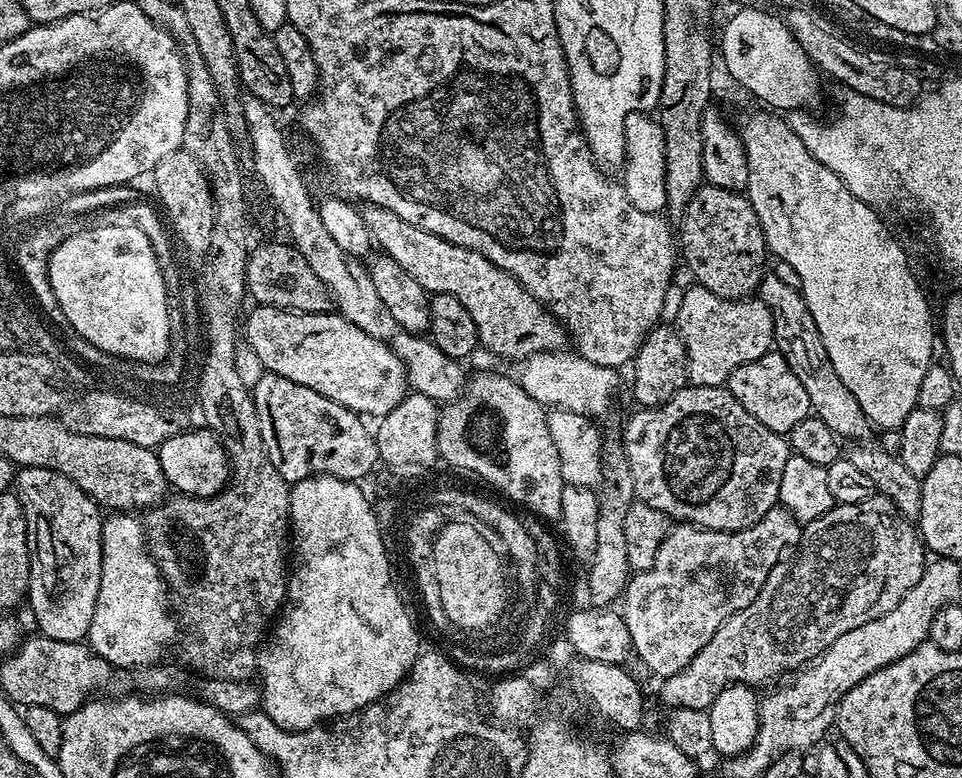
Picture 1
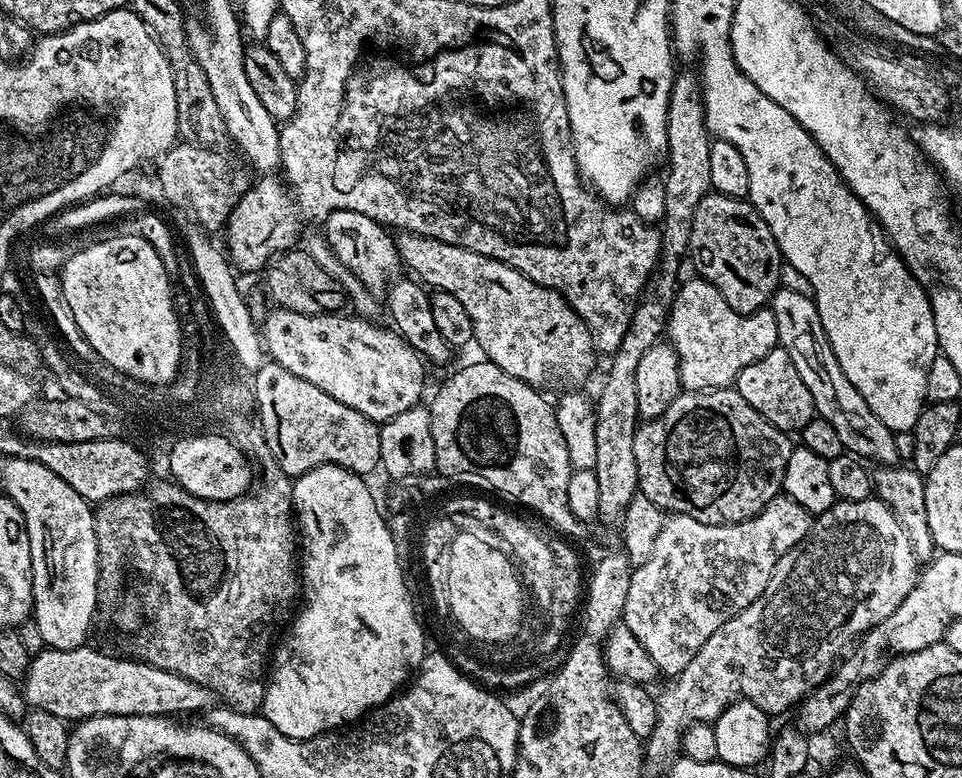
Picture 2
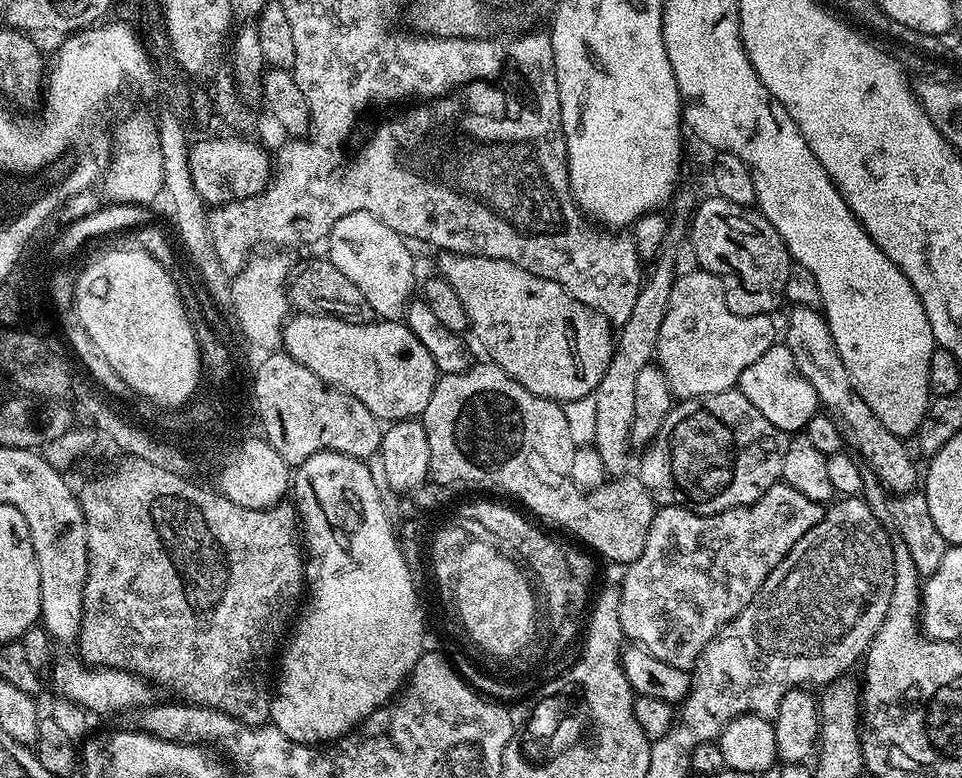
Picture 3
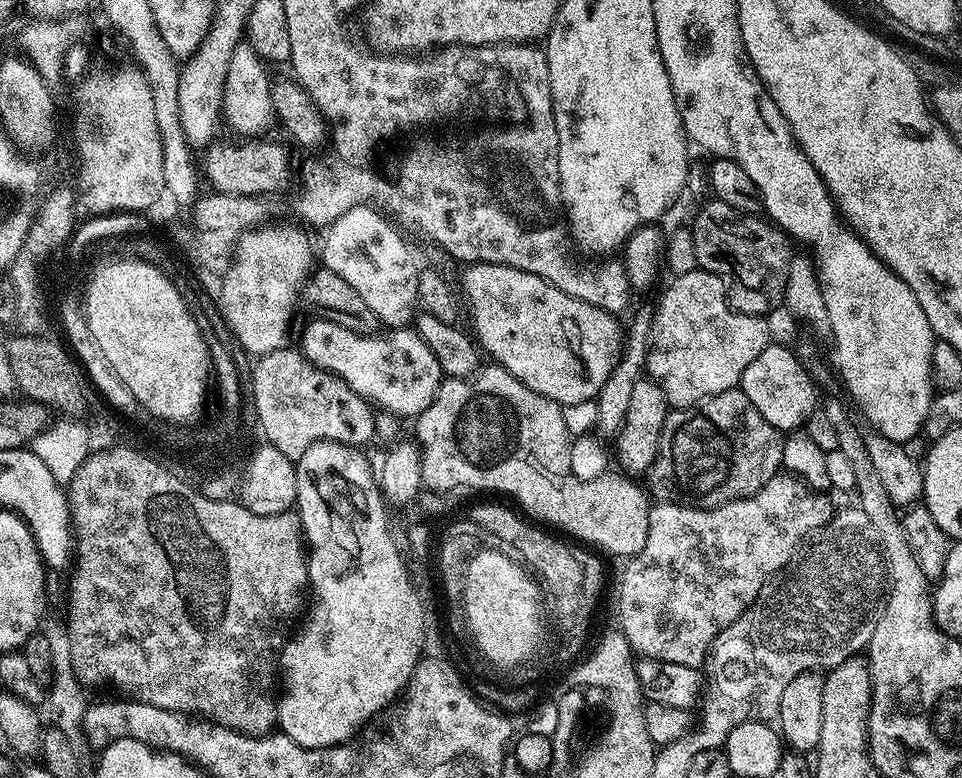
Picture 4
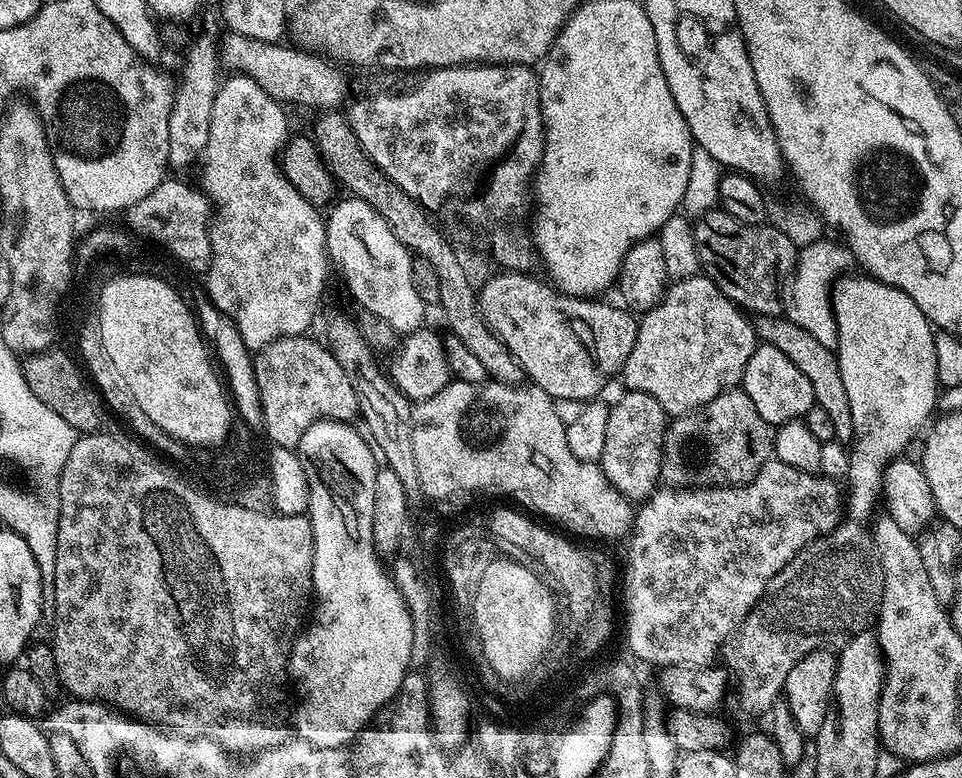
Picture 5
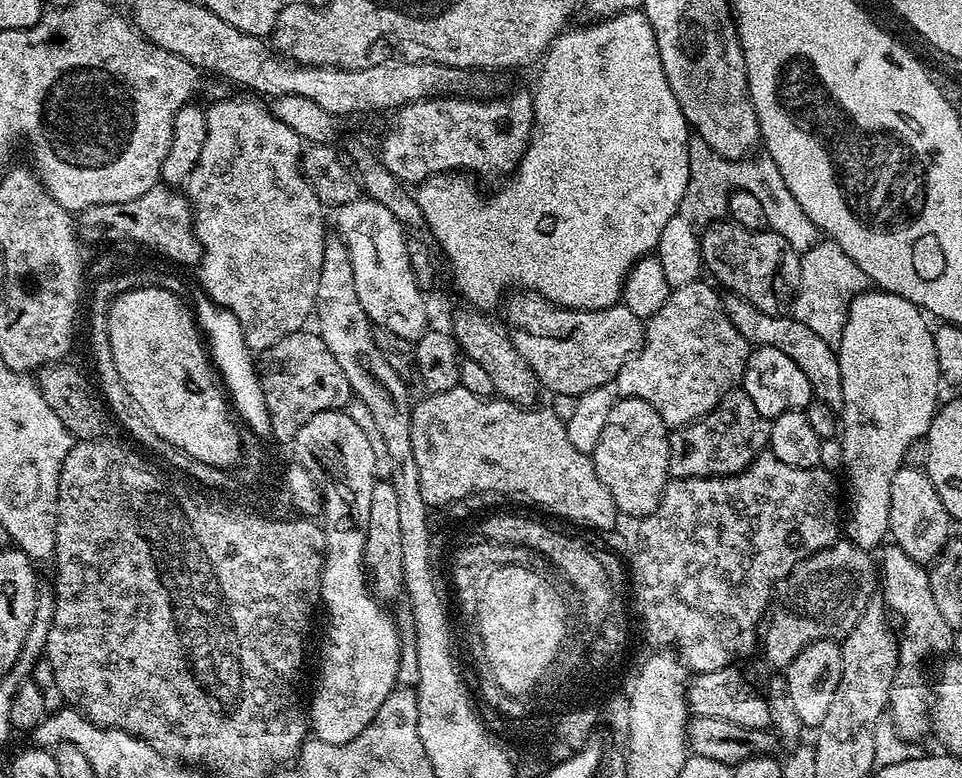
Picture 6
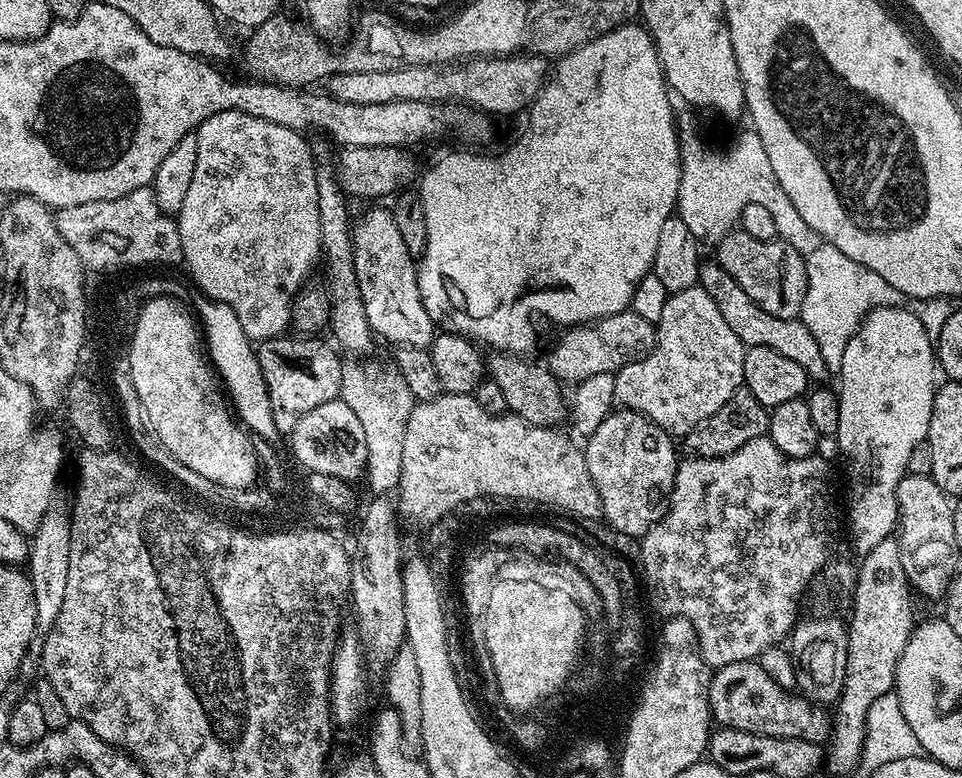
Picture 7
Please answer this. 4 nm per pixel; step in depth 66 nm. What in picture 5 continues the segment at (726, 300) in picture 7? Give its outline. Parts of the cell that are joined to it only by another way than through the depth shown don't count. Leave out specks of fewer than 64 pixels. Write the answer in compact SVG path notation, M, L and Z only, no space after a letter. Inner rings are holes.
M756 316L754 320L756 335L763 343L774 346L810 378L810 386L814 386L815 407L826 410L834 422L834 434L841 442L852 440L854 422L850 418L850 398L846 398L846 385L842 383L842 370L836 361L836 354L833 349L822 346L822 342L817 342L811 334L806 334L794 322L780 316Z

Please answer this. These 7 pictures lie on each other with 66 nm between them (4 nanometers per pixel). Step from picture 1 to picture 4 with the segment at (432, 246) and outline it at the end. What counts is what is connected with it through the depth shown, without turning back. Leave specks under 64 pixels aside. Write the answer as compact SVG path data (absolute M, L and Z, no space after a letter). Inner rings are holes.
M470 264L467 265L463 271L464 292L468 295L468 308L472 311L472 324L476 327L476 332L474 331L475 339L478 341L479 347L483 349L487 355L489 352L489 354L496 359L493 361L495 361L499 367L506 369L511 376L518 378L518 382L522 382L530 390L534 390L538 394L550 398L561 406L573 404L574 402L595 400L596 397L599 396L602 386L606 382L606 378L610 378L614 366L619 362L621 351L626 343L626 336L622 331L622 324L620 328L619 322L616 321L619 319L617 319L613 313L602 310L590 302L582 302L582 298L574 298L570 294L558 290L558 286L554 286L550 282L538 278L538 274L530 274L526 270L518 270L514 266L502 266L501 264Z

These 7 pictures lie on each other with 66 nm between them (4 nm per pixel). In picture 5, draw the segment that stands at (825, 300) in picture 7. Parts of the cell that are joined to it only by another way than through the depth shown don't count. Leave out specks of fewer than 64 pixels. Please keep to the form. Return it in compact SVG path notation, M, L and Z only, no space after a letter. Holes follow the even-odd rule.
M822 238L818 242L814 242L810 246L799 249L796 254L796 267L790 277L790 287L786 292L786 299L782 304L783 315L790 321L794 322L794 326L798 326L802 330L806 330L806 334L822 342L822 346L835 349L836 346L836 316L832 312L832 297L830 295L833 284L849 271L848 267L853 267L852 252L843 243L835 244L829 238Z

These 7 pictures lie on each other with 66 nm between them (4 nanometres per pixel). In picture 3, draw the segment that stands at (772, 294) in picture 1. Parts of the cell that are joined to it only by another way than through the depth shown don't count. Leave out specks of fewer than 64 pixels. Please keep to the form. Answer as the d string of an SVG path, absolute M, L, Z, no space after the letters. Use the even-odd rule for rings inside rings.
M796 306L791 310L793 312L788 316L786 343L794 354L794 362L798 362L798 370L802 370L806 382L814 386L820 399L820 408L836 419L836 425L843 432L845 441L851 447L853 444L857 448L855 451L862 457L863 463L879 478L889 493L903 494L917 491L917 461L911 460L906 455L903 439L886 430L882 422L878 422L874 412L866 406L866 402L862 402L860 395L852 388L850 378L846 374L846 366L842 366L842 358L834 346L828 321L816 308Z

